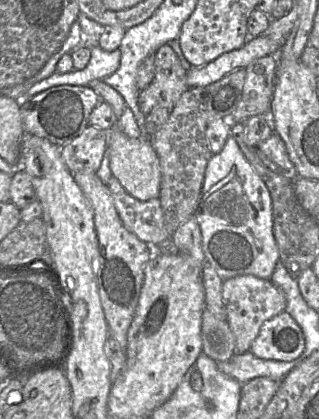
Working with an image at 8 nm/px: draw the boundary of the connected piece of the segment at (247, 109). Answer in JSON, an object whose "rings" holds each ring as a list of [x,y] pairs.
{"rings":[[[277,55],[256,59],[246,67],[242,97],[230,118],[233,123],[270,112],[276,75]]]}

